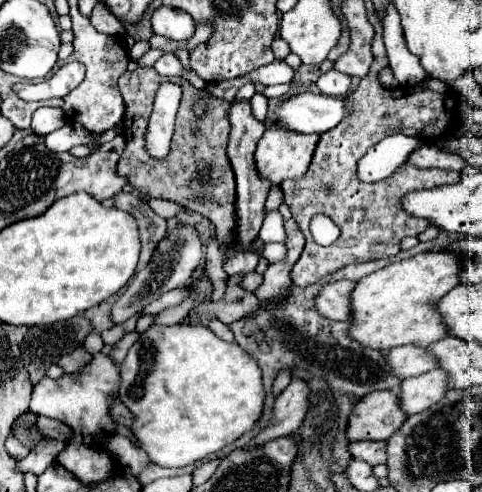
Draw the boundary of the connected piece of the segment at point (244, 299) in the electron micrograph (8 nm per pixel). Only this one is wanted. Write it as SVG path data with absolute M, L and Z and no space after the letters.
M241 275L229 277L229 287L223 301L203 305L199 307L199 311L207 313L209 317L219 317L227 325L247 317L247 313L255 313L255 309L259 309L259 301L253 293L247 293L245 289L241 289L239 281L241 281Z

